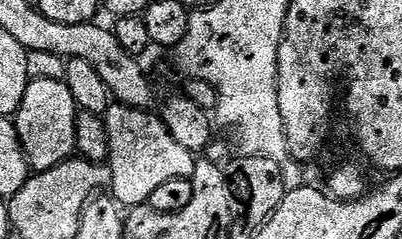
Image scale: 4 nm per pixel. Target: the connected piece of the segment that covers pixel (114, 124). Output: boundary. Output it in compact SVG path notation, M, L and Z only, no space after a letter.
M114 102L104 115L110 147L108 188L113 199L126 210L138 210L134 208L141 204L149 205L152 194L163 182L172 178L189 180L194 175L195 153L184 150L184 146L168 134L168 126L164 126L161 115L154 113L153 116L152 113L144 108Z

